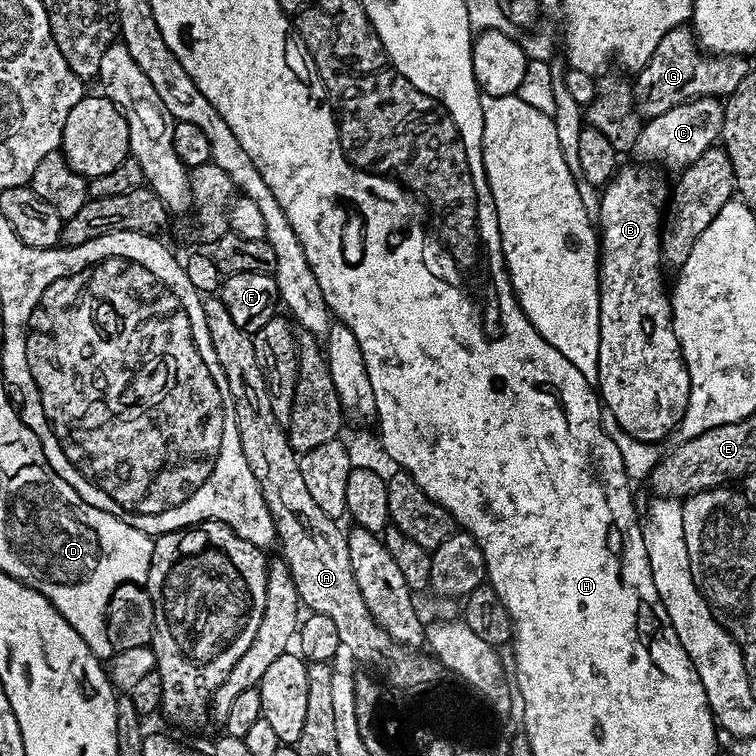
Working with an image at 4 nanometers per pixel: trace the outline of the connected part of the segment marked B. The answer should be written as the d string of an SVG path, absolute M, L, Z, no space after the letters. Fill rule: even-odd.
M621 167L600 192L598 237L601 341L598 347L598 395L603 407L614 412L618 426L626 434L642 442L654 443L667 441L689 411L690 374L680 349L678 334L672 325L670 288L664 285L666 268L660 254L662 212L656 209L652 180L644 169L647 167L636 167L640 168Z

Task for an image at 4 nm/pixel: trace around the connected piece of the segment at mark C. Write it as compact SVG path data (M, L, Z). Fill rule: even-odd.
M700 96L697 100L688 100L684 104L674 106L666 110L666 114L658 114L651 117L641 127L638 134L638 142L632 147L631 155L637 156L637 161L648 162L644 160L657 160L660 164L665 164L668 168L683 170L693 164L707 148L713 147L720 140L720 131L724 125L724 106L715 96Z

